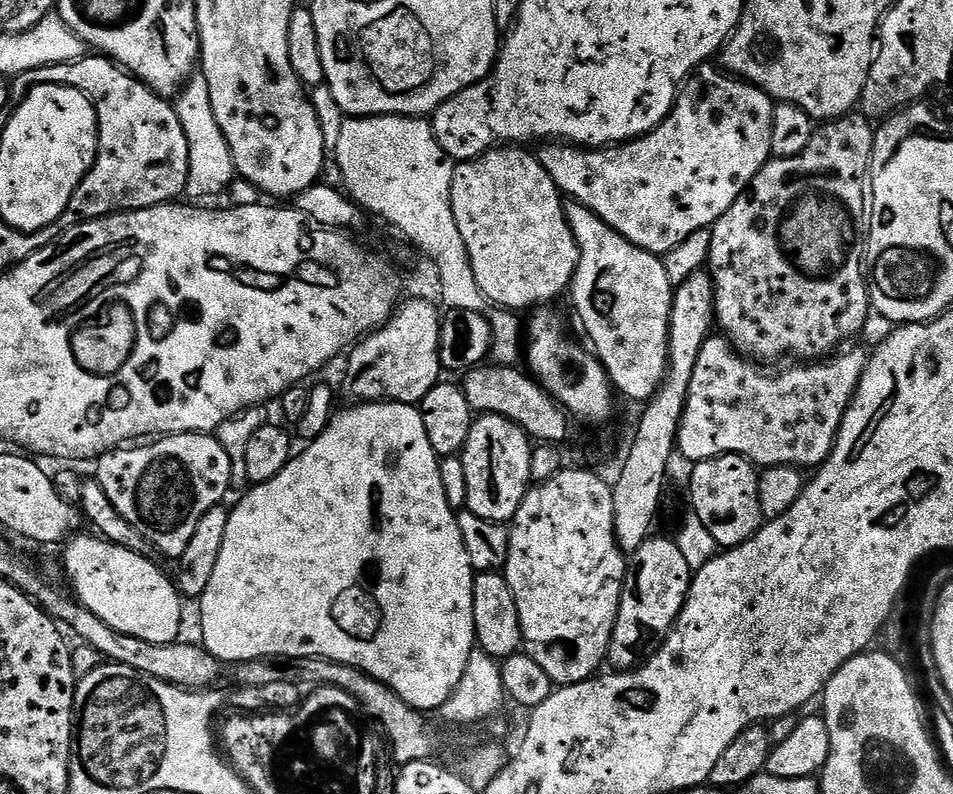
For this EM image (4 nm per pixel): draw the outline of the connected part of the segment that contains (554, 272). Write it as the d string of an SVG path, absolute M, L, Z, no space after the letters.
M497 146L473 160L457 163L452 170L450 202L454 222L458 222L458 234L462 234L470 266L474 266L474 278L486 298L509 310L531 309L552 302L555 296L563 292L565 295L571 289L580 257L578 242L568 225L560 189L550 174L542 170L539 159L533 153L531 156L520 146Z

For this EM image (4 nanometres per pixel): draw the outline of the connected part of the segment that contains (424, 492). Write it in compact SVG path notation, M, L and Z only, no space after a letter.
M356 402L353 408L335 413L332 421L322 430L317 440L311 441L304 453L293 455L288 464L270 482L249 487L244 496L228 513L226 538L222 538L222 550L218 554L218 566L206 582L206 590L198 597L200 604L200 632L204 635L202 647L225 665L235 666L245 660L278 658L276 656L320 657L334 664L358 668L404 699L410 707L423 714L435 713L454 694L454 686L470 662L470 654L477 647L474 626L474 582L476 576L470 566L470 554L466 554L466 542L462 542L462 530L456 521L457 513L446 502L446 490L442 490L440 473L441 457L437 456L430 438L426 438L426 426L422 426L422 414L414 404L391 402Z

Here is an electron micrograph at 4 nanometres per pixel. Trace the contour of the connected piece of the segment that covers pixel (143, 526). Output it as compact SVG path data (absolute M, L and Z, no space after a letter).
M177 432L174 436L161 436L139 446L121 446L104 453L94 467L95 479L99 480L106 498L114 502L114 510L118 510L161 557L179 558L190 538L194 538L194 530L198 530L198 522L202 522L206 510L221 507L225 503L224 495L232 488L230 456L222 450L222 442L218 442L215 435L203 432Z

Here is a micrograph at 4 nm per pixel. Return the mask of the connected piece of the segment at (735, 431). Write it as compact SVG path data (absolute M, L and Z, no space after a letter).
M709 335L702 346L702 354L698 354L694 378L690 378L690 390L676 435L679 455L691 462L699 462L712 459L714 454L735 454L745 456L761 469L787 464L801 470L819 468L832 452L840 422L868 365L867 351L860 348L844 351L811 362L796 362L793 368L784 368L781 372L767 372L763 363L740 355L727 336Z

